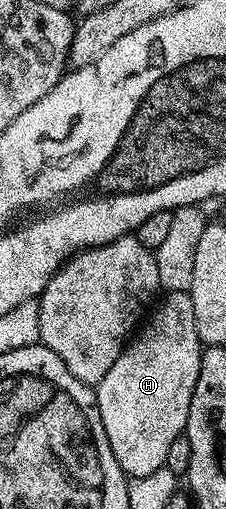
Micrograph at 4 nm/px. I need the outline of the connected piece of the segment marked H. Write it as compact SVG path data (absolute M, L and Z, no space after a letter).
M184 291L167 293L153 307L152 313L145 319L141 329L127 341L116 364L108 368L104 380L98 382L96 393L100 420L104 424L104 432L108 436L112 456L116 456L120 468L130 478L143 478L166 465L168 448L171 447L172 440L184 434L188 408L192 404L192 392L196 388L196 380L200 372L203 349L204 343L198 335L196 312L189 293Z

